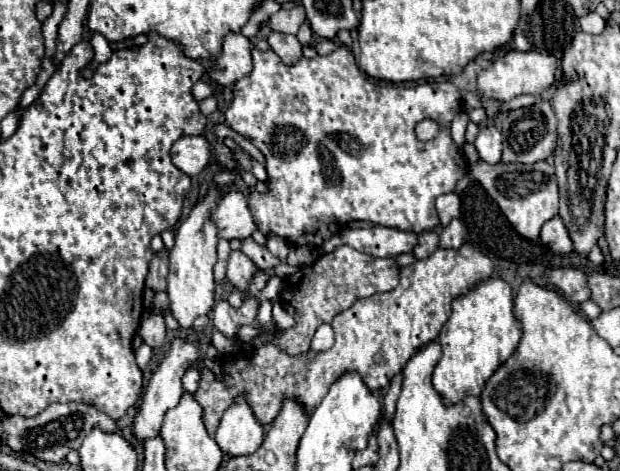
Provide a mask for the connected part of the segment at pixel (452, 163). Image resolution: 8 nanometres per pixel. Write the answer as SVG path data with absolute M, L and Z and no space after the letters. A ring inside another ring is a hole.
M257 47L251 49L251 57L253 57L253 71L249 75L245 75L243 79L239 79L233 85L233 101L229 105L229 109L225 111L225 125L229 125L235 133L239 133L241 137L245 137L247 141L251 141L265 157L265 171L267 171L267 193L249 193L249 207L255 219L257 229L269 237L281 237L285 239L289 245L293 247L303 247L307 245L309 249L319 249L327 239L331 239L333 235L337 235L347 223L351 221L373 221L385 227L395 227L401 231L411 231L411 233L423 233L423 231L433 231L435 227L439 227L439 215L435 209L435 199L439 195L451 193L457 185L457 181L461 181L467 175L465 169L465 161L459 153L459 147L455 145L455 141L451 139L451 121L457 115L457 111L461 109L461 95L457 91L457 87L451 81L433 81L433 83L417 83L417 85L395 85L395 83L385 83L379 79L371 79L365 73L359 71L353 53L347 47L339 47L329 55L317 55L313 59L301 57L295 65L285 65L279 55L275 55L271 49L269 51L259 51ZM423 119L433 119L439 123L439 133L437 137L433 137L431 141L417 141L415 137L415 125Z

